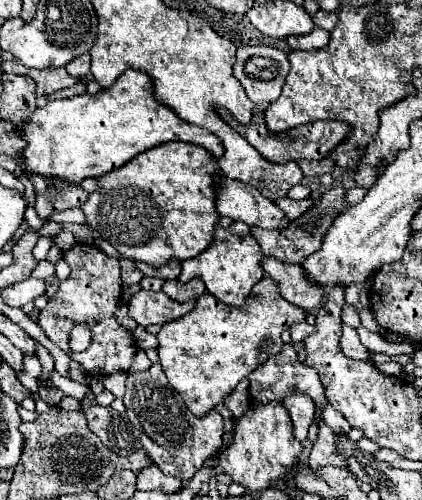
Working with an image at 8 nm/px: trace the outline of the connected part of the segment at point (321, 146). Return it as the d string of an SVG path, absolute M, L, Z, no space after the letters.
M216 106L215 109L234 131L238 131L264 159L268 159L272 163L288 163L288 161L300 161L300 159L308 159L308 161L310 159L316 159L316 161L324 159L350 133L350 129L348 129L350 125L342 123L342 121L312 121L312 123L298 125L298 127L292 127L292 129L282 131L282 133L272 133L266 129L266 121L264 121L262 113L252 115L248 125L240 125L238 121L232 119L232 116L224 108Z

